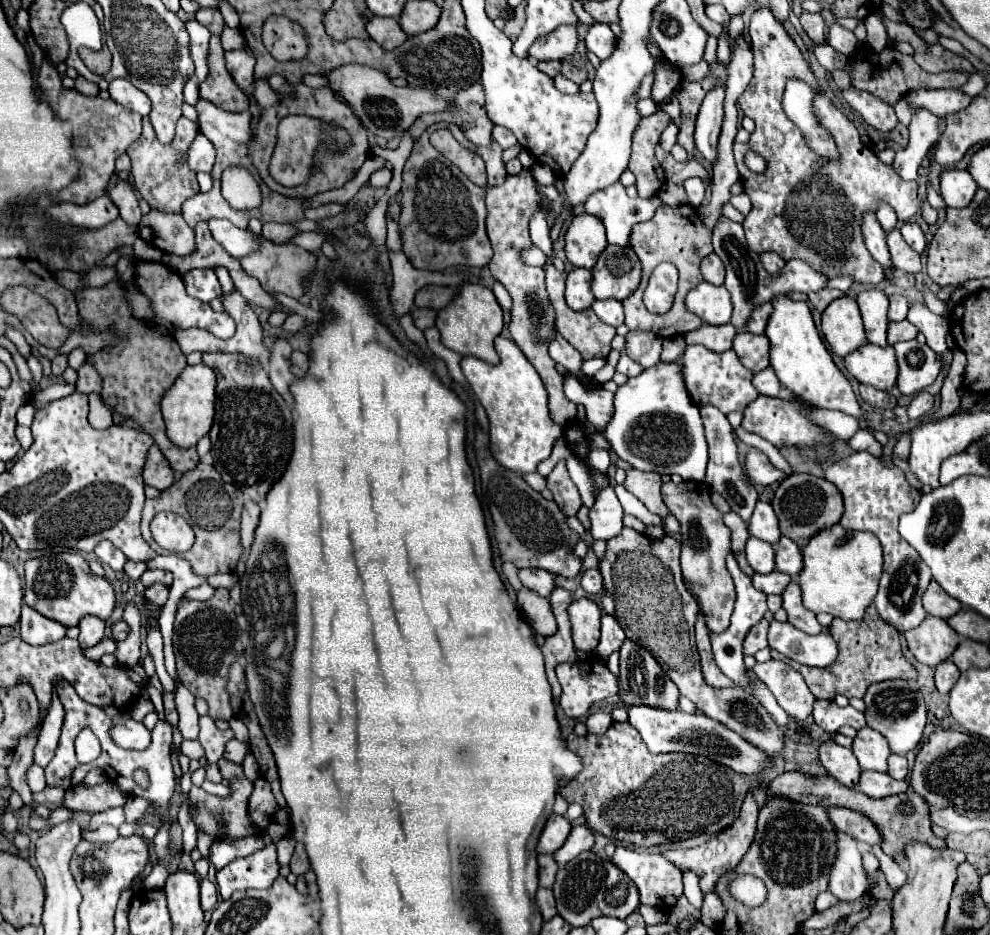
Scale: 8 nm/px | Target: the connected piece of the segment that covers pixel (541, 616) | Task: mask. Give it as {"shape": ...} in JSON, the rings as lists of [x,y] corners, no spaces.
{"shape":[[[521,588],[517,592],[517,606],[535,634],[551,636],[553,632],[557,632],[557,622],[553,620],[553,612],[547,598],[533,594],[533,590]]]}

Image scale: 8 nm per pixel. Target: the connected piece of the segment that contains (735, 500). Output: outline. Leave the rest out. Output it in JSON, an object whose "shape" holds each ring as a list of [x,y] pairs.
{"shape":[[[705,404],[699,410],[701,410],[703,428],[705,428],[705,438],[709,444],[709,462],[707,462],[705,482],[711,486],[711,492],[721,494],[727,500],[727,504],[731,506],[731,510],[737,512],[745,522],[749,522],[749,514],[753,514],[753,506],[757,502],[757,490],[751,484],[751,480],[747,478],[743,464],[739,462],[733,428],[731,428],[727,416],[721,410],[717,410],[713,404]]]}

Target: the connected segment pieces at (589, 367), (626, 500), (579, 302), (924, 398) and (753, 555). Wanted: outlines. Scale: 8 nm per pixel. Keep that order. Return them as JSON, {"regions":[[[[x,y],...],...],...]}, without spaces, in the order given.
{"regions":[[[[593,358],[584,360],[582,364],[582,374],[587,377],[592,377],[606,364],[606,358]]],[[[615,484],[615,494],[617,494],[617,498],[619,498],[619,502],[621,502],[621,506],[623,506],[623,510],[625,510],[625,514],[631,514],[631,516],[635,516],[635,518],[639,518],[643,524],[653,524],[653,526],[661,526],[661,518],[659,516],[655,516],[655,514],[651,514],[633,494],[629,494],[627,490],[625,490],[625,486],[621,486],[621,484]]],[[[573,268],[567,274],[567,286],[565,286],[565,302],[571,310],[587,310],[595,302],[593,292],[589,290],[591,282],[591,270],[585,268]]],[[[919,392],[913,396],[909,408],[907,408],[907,414],[911,420],[921,420],[921,416],[925,416],[927,412],[931,412],[933,408],[933,396],[929,392]]],[[[749,538],[747,544],[745,544],[745,556],[747,556],[747,562],[749,566],[759,572],[759,574],[769,574],[775,570],[775,562],[773,562],[773,556],[775,556],[775,550],[771,544],[767,542],[761,542],[759,538]]]]}

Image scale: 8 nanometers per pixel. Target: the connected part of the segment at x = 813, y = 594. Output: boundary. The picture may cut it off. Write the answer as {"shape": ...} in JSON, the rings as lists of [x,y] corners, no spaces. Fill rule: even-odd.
{"shape":[[[837,524],[815,534],[801,552],[803,570],[799,572],[797,584],[803,592],[803,604],[815,614],[827,612],[841,620],[861,620],[865,608],[877,594],[883,570],[883,554],[877,538],[869,532],[853,532]]]}

